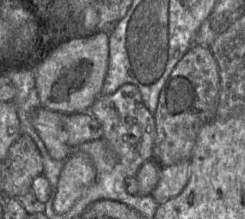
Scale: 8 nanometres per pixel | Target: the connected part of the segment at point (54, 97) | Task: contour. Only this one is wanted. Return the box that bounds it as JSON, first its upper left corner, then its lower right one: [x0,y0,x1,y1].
[31,31,109,114]

